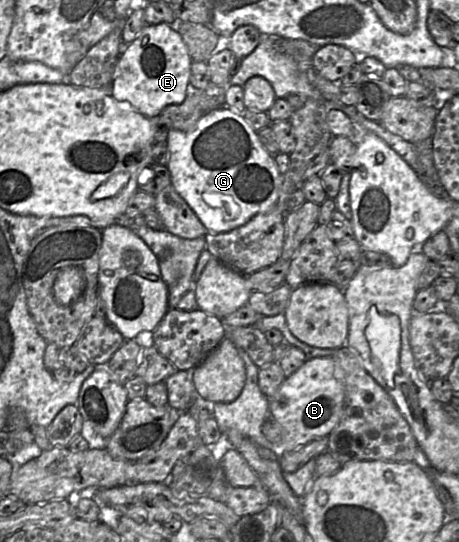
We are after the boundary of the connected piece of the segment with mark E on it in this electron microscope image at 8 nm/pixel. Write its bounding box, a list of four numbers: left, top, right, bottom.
[110,24,192,117]

